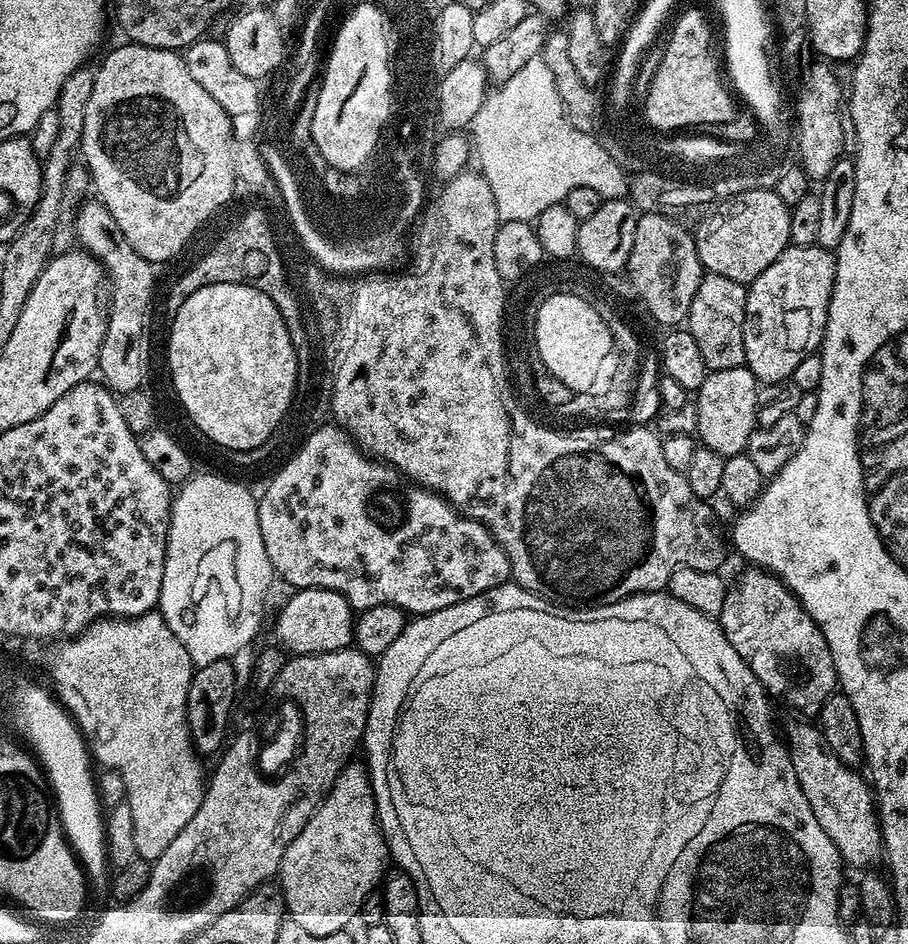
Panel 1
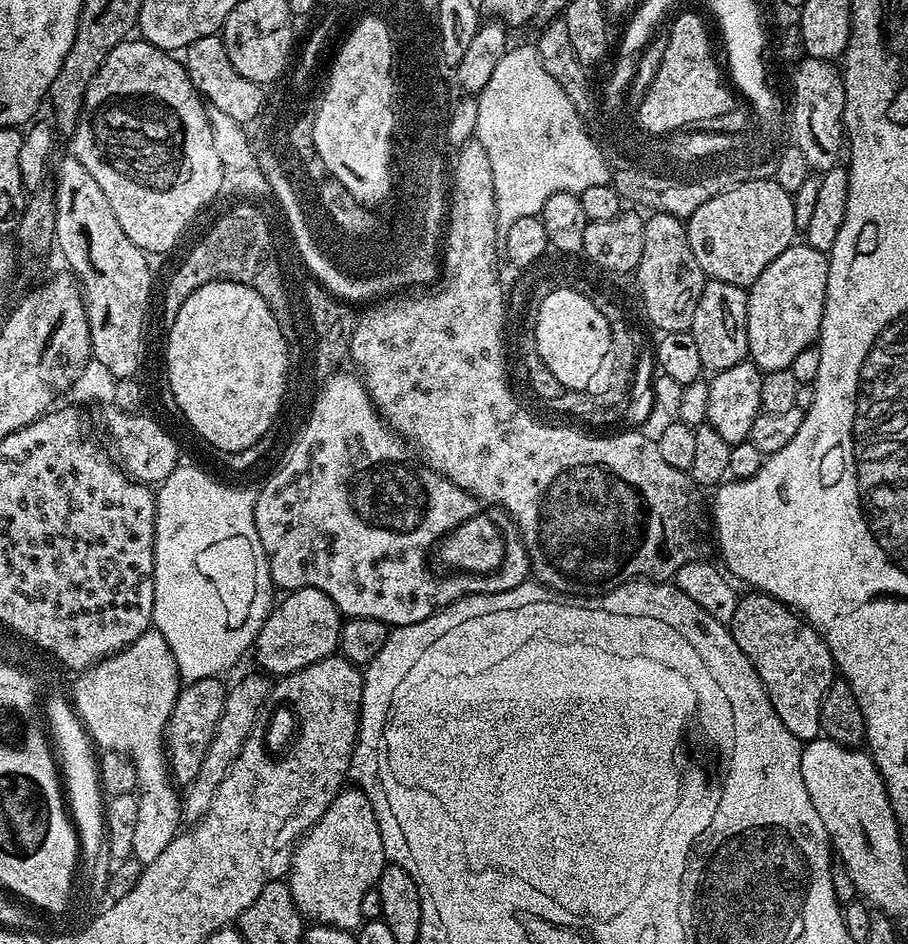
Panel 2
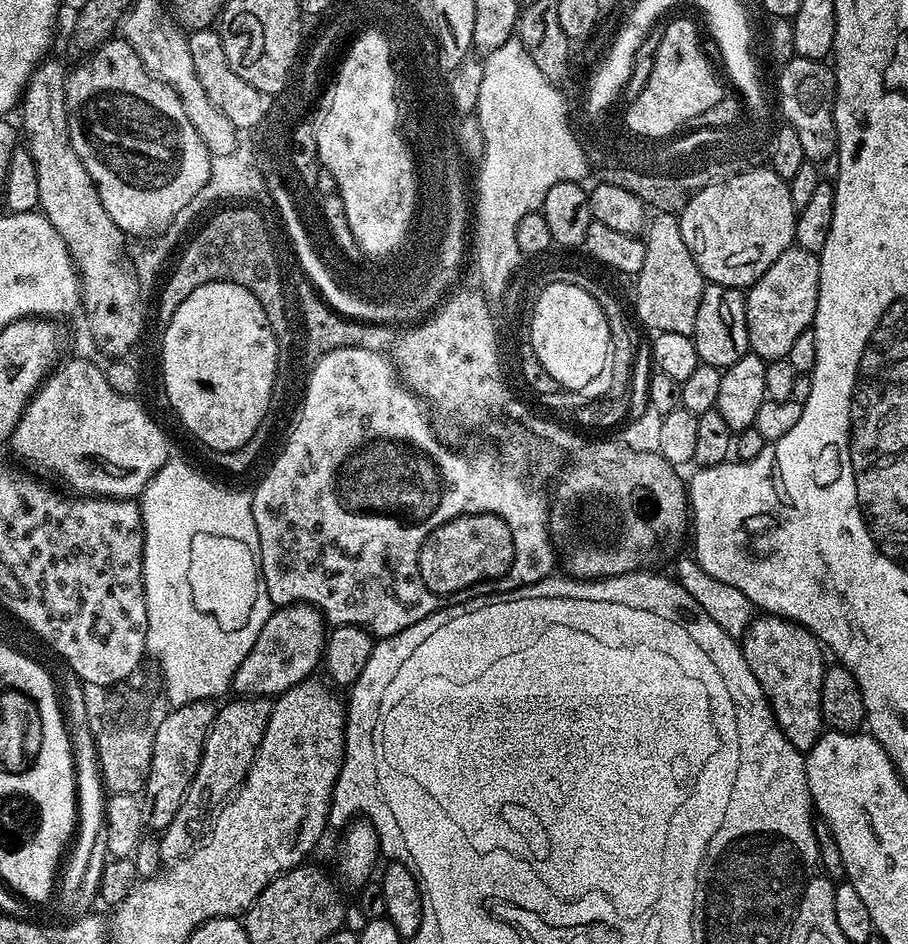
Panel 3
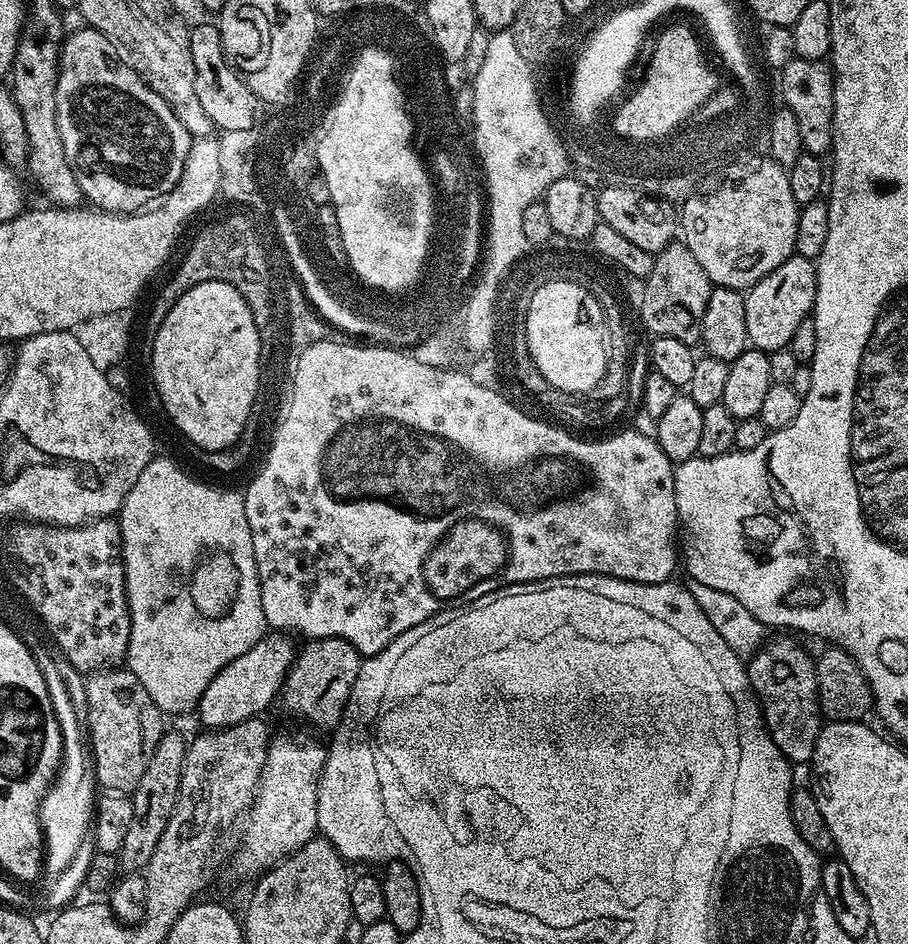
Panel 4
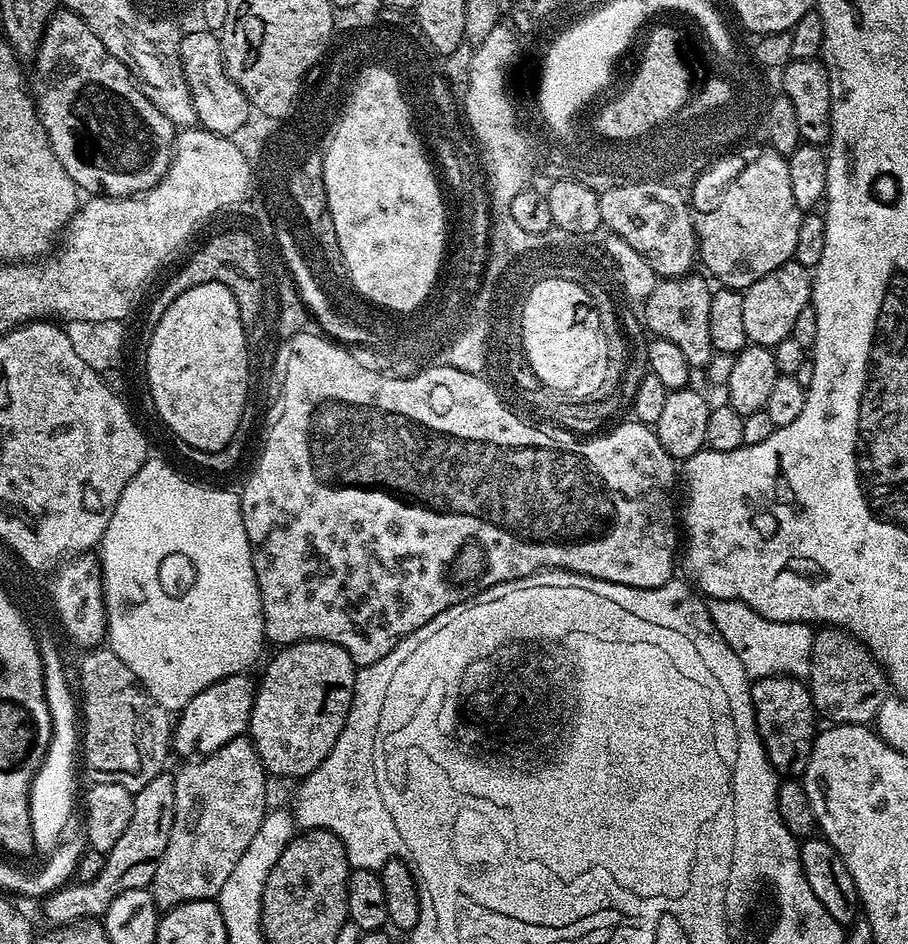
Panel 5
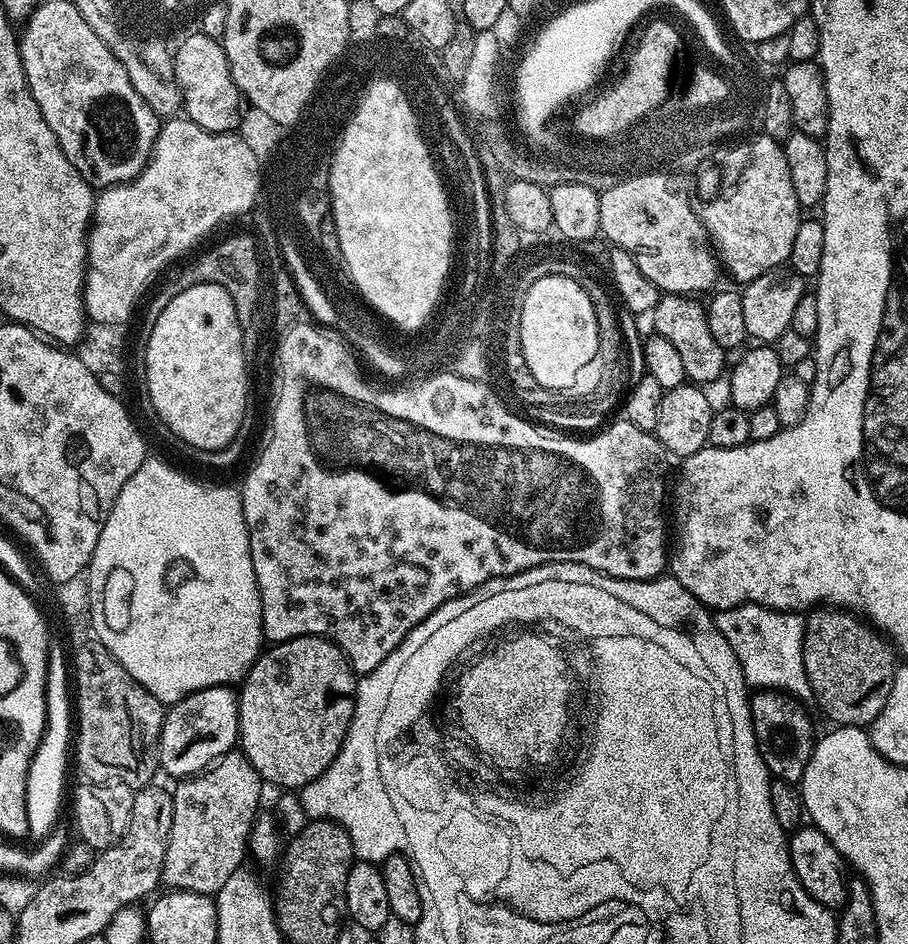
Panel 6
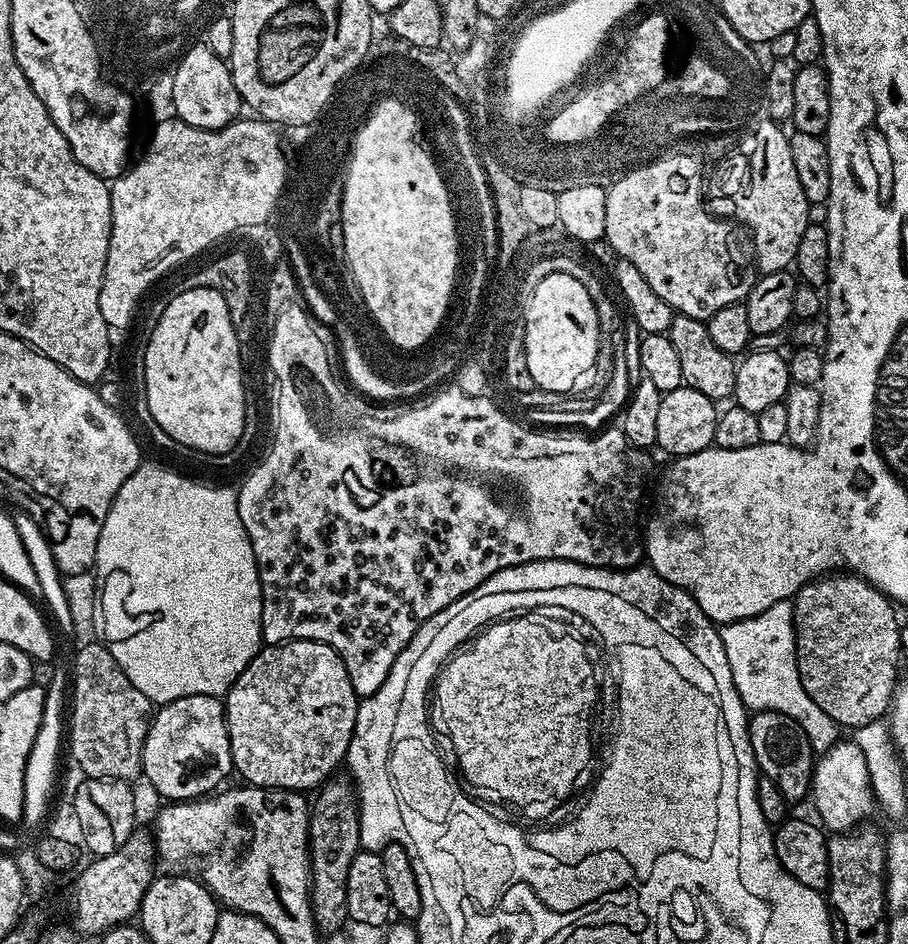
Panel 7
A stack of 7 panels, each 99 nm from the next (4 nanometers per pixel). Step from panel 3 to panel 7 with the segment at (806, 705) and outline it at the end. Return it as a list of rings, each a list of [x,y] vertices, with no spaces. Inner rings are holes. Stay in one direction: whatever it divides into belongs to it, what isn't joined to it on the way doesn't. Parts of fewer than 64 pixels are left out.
[[[753,712],[748,721],[748,737],[757,769],[782,790],[789,802],[796,802],[803,796],[805,799],[811,793],[814,753],[802,726],[798,726],[794,718],[777,712]]]

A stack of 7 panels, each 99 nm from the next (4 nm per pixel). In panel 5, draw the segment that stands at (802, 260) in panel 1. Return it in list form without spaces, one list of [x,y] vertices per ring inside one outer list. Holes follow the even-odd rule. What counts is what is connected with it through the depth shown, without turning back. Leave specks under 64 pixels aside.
[[[795,262],[778,266],[770,274],[758,278],[745,292],[742,302],[742,319],[746,334],[753,344],[773,349],[778,342],[791,336],[794,321],[803,308],[809,307],[812,299],[812,276],[809,269]]]

